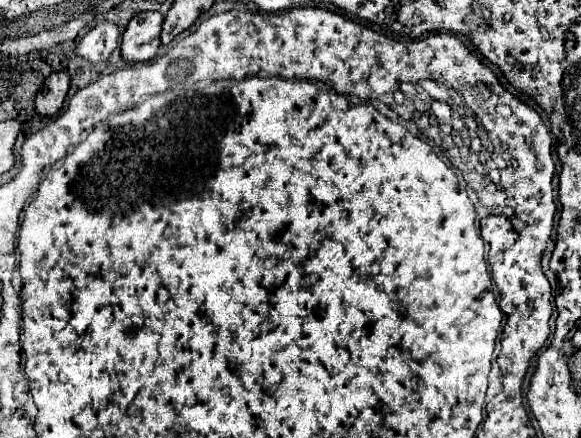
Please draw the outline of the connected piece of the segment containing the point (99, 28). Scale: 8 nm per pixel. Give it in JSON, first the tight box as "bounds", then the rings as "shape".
{"bounds":[76,19,118,63],"shape":[[[102,19],[82,37],[82,41],[76,47],[76,53],[90,63],[108,61],[112,51],[118,47],[118,37],[118,25],[108,19]]]}

